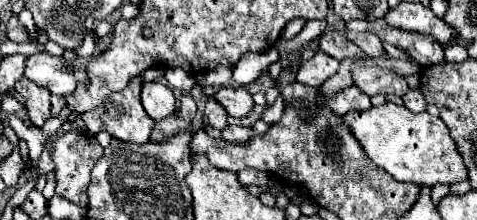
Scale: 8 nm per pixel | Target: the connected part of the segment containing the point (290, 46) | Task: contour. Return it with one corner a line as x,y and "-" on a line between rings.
308,20
306,26
304,26
304,30
298,34
296,40
288,40
288,42
282,40
282,44
278,44
280,54
284,54
284,52
292,52
292,50
300,50
306,42
310,42
310,40
322,36
324,28
326,28
326,20

